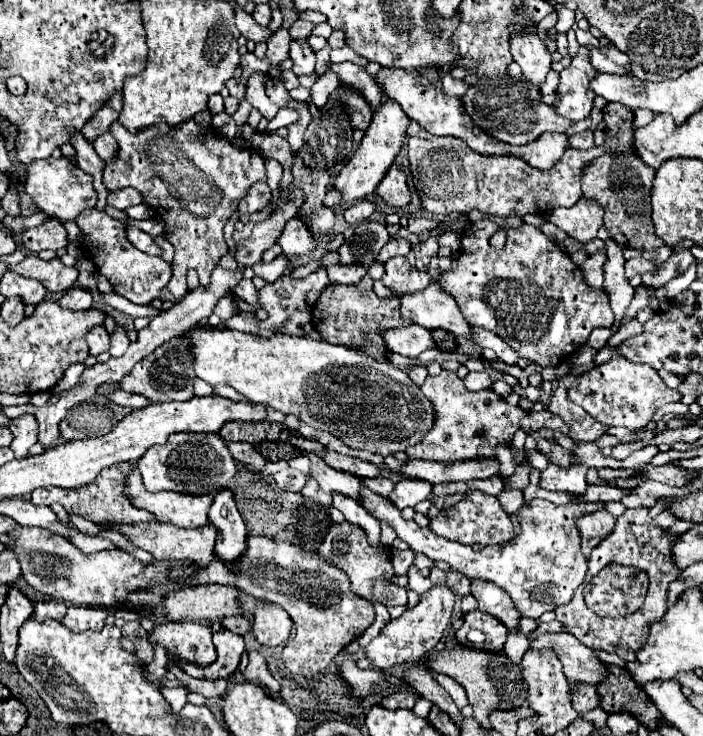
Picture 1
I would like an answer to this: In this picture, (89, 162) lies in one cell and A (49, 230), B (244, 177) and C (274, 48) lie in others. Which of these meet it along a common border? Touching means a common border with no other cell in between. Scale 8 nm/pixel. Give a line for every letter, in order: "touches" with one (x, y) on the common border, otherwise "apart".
A: apart
B: touches (103, 178)
C: apart

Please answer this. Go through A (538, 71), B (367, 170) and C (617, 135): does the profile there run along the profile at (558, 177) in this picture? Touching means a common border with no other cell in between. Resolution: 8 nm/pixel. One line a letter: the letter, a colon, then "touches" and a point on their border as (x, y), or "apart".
A: apart
B: touches (407, 127)
C: touches (580, 181)

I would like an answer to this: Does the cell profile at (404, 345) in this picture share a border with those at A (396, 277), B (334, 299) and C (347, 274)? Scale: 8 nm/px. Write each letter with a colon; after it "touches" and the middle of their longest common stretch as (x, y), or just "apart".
A: apart
B: touches (396, 327)
C: apart

